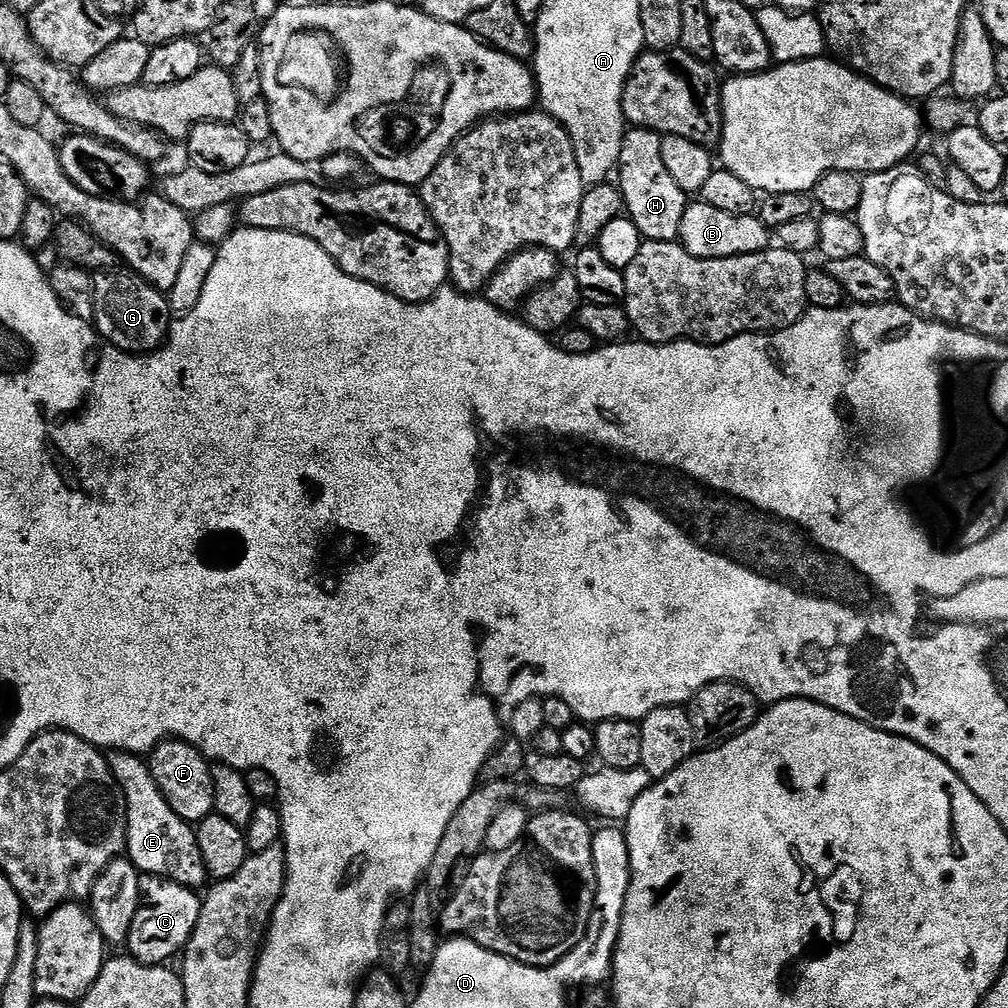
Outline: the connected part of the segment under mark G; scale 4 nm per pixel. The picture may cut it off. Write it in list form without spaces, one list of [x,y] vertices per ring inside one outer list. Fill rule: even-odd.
[[[131,270],[97,272],[92,277],[94,286],[94,327],[109,344],[120,352],[143,356],[163,346],[172,327],[174,313],[168,297],[146,278]]]

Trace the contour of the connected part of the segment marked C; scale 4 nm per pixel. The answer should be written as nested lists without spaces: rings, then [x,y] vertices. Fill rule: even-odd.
[[[147,874],[141,875],[140,895],[142,903],[128,935],[127,955],[140,964],[167,965],[171,956],[179,957],[188,947],[194,926],[198,926],[201,897],[178,882]]]

